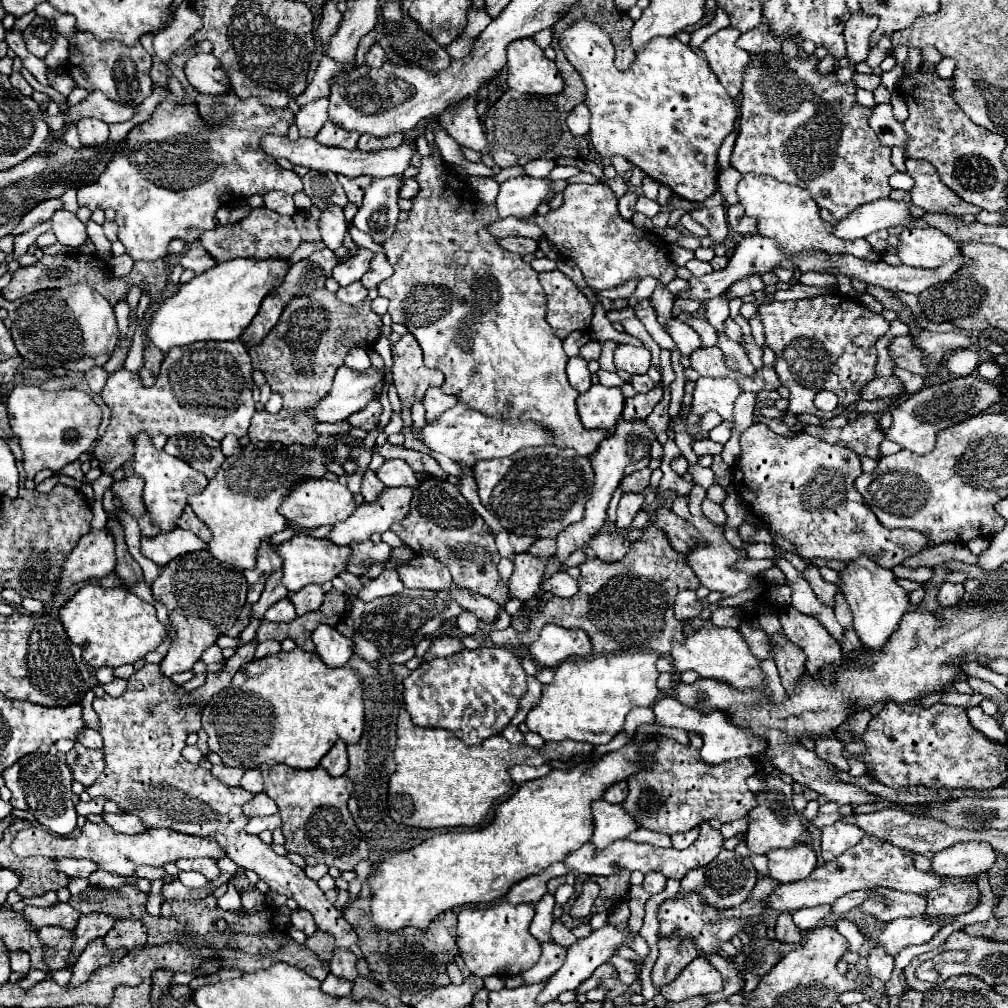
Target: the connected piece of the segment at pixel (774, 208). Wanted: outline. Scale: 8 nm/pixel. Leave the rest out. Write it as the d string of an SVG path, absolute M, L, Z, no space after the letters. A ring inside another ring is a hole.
M744 174L744 178L738 184L738 198L740 198L740 204L746 208L746 214L752 218L758 218L758 232L766 238L776 240L776 244L780 244L780 248L788 253L788 256L824 252L830 256L832 254L852 254L856 258L864 258L870 262L878 260L876 252L872 252L872 246L864 238L850 240L850 242L836 238L832 232L832 224L820 218L818 204L812 200L810 192L802 188L782 184L772 176Z

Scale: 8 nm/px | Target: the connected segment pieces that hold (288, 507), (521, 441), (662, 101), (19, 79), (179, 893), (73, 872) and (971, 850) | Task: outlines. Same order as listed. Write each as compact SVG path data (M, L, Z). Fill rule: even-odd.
M300 480L300 484L296 488L292 488L292 492L286 496L284 504L280 504L280 514L284 514L284 518L288 522L292 522L294 526L300 528L320 528L324 524L336 524L346 520L356 508L356 502L352 498L352 492L342 486L340 482L330 482L330 480Z
M456 404L452 410L444 412L434 426L424 426L420 430L420 436L424 444L440 452L448 458L462 460L466 466L474 466L476 460L482 458L506 458L514 452L526 448L526 446L546 446L552 444L552 436L548 430L540 428L534 422L522 422L522 420L496 420L490 416L484 416L476 410L464 408L464 404Z
M586 18L562 32L560 46L568 62L582 74L586 82L586 104L592 112L590 140L602 158L610 158L614 154L624 156L652 180L668 186L676 196L690 202L704 202L708 196L716 194L718 146L734 130L738 112L736 104L728 98L728 92L722 88L712 68L698 54L694 54L690 46L684 46L676 36L650 40L644 48L640 48L632 66L620 72L614 65L611 37L606 30Z
M12 74L10 76L10 82L12 82L12 86L16 88L16 90L20 90L24 96L30 96L34 90L32 90L32 86L24 80L24 76L22 74Z
M174 880L174 882L162 886L162 896L174 898L174 900L192 900L192 898L200 898L200 890L186 888L180 880Z
M62 858L62 860L56 860L56 864L58 864L58 870L70 878L74 876L88 878L92 872L98 870L96 864L92 864L92 860L82 860L82 858Z
M956 842L934 854L932 870L938 876L976 876L988 872L996 860L996 852L984 842Z

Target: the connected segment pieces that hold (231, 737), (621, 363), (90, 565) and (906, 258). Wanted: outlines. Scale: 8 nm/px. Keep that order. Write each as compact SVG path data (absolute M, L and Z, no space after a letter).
M296 648L292 652L278 652L274 656L268 656L268 658L262 658L262 660L254 660L250 664L244 664L240 666L240 670L236 672L236 676L232 678L232 684L226 692L214 696L210 702L208 702L208 708L204 708L202 712L202 728L206 730L208 734L208 746L212 752L216 752L222 762L230 768L244 768L244 770L250 770L250 768L258 768L260 764L268 764L268 766L276 766L276 764L286 764L290 768L296 768L296 770L310 770L310 768L316 768L322 760L322 756L334 746L336 740L344 740L346 744L352 744L352 742L358 742L360 740L360 734L364 730L364 702L362 702L362 682L360 682L360 676L348 668L348 666L342 666L342 668L328 668L318 654L314 652L306 652L302 648Z
M618 344L614 352L614 364L618 370L626 370L632 376L646 374L650 368L650 352L632 344Z
M108 528L90 530L76 544L72 554L64 564L64 572L58 582L58 592L68 590L84 580L96 580L108 576L116 566L114 556L114 536Z
M912 228L900 234L896 256L902 264L918 268L938 268L952 260L960 248L936 228Z

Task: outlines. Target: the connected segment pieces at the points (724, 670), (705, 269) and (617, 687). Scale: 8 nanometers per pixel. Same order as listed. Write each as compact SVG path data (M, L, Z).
M718 626L698 628L692 634L686 634L686 642L676 644L676 648L672 648L670 656L672 656L672 664L678 672L694 670L702 678L716 678L716 680L732 684L738 690L766 688L766 680L764 680L766 676L760 668L760 660L756 660L756 656L752 656L748 644L740 636L740 632L734 628L718 628Z
M690 260L686 264L686 268L692 272L692 276L704 276L704 274L710 274L712 272L712 266L708 262L700 262L700 260Z
M656 652L602 654L586 660L568 660L556 666L554 682L544 684L540 702L528 712L530 732L550 740L576 740L600 746L610 742L624 726L626 714L636 706L652 706L658 698Z

